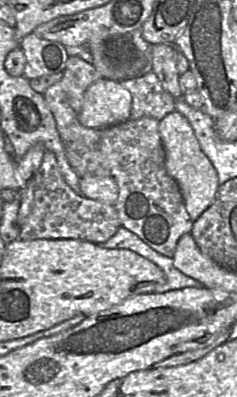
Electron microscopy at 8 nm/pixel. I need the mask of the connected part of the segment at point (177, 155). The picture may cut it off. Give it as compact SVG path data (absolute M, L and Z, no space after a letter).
M177 110L162 118L158 129L165 150L165 169L178 183L186 210L195 221L216 200L220 186L217 171L202 151L190 122Z

